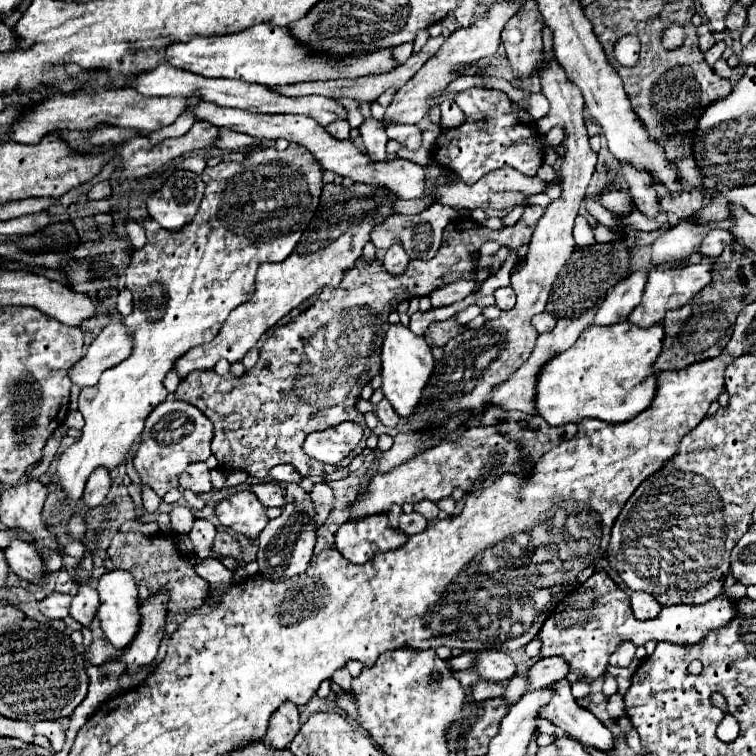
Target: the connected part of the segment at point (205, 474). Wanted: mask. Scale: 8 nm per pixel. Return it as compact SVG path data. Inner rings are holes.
M196 463L196 465L188 467L188 471L180 477L180 485L184 489L190 489L196 495L210 493L214 489L214 485L210 481L210 471L208 471L206 463Z

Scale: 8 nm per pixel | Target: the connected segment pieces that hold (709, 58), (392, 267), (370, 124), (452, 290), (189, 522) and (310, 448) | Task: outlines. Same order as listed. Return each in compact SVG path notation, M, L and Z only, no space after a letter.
M720 41L720 43L716 43L710 51L706 51L706 53L704 53L704 59L706 59L706 63L708 63L712 69L714 69L714 63L722 57L724 49L726 49L726 43L724 43L724 41Z
M396 243L394 247L390 247L390 251L384 257L384 269L390 275L402 275L406 271L406 267L408 267L408 261L410 261L408 255L400 247L400 243Z
M368 117L364 119L364 123L358 127L360 129L360 137L366 145L366 151L368 155L374 159L374 161L386 161L386 131L384 131L384 123L374 119L374 117Z
M460 281L450 283L448 287L440 287L440 291L432 291L432 307L446 307L468 297L474 291L474 285L476 281Z
M174 505L172 513L170 513L170 519L172 519L172 529L180 535L188 535L192 525L194 525L194 515L190 509L184 509L182 505Z
M344 421L332 429L316 431L304 441L304 451L322 463L340 463L362 439L362 427Z

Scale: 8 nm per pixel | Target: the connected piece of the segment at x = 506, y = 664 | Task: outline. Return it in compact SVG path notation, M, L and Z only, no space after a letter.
M496 649L478 651L474 669L478 671L478 675L482 679L488 679L488 681L506 681L518 673L512 657L508 653L500 653Z

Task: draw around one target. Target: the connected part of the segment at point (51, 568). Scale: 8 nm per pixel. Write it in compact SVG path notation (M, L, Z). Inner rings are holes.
M44 549L42 551L42 557L44 557L44 563L46 563L46 567L44 567L46 573L56 573L56 571L62 569L62 559L60 559L58 553Z

